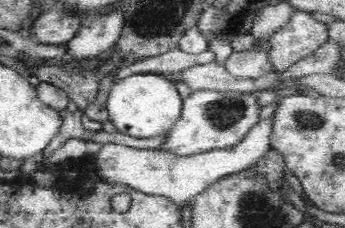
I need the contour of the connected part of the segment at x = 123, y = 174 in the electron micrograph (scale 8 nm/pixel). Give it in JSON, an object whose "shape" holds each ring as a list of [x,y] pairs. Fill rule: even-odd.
{"shape":[[[273,116],[259,121],[241,142],[237,142],[237,145],[231,148],[213,149],[190,157],[179,157],[159,149],[135,149],[119,143],[107,143],[100,145],[95,161],[105,182],[123,183],[143,194],[167,197],[181,211],[187,202],[192,203],[196,195],[205,191],[205,188],[215,181],[237,171],[255,167],[271,149],[272,119]]]}

